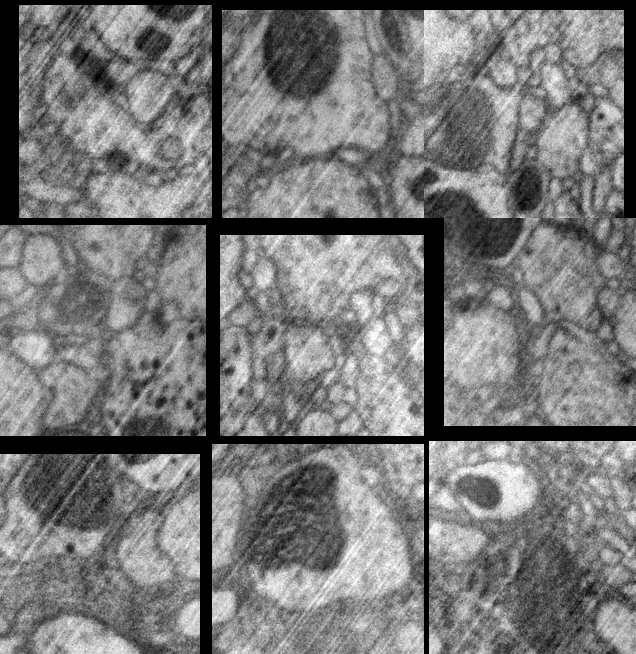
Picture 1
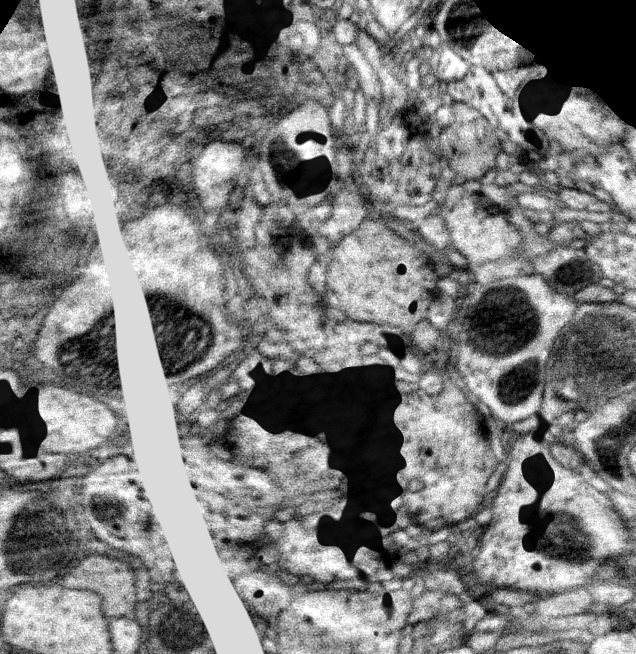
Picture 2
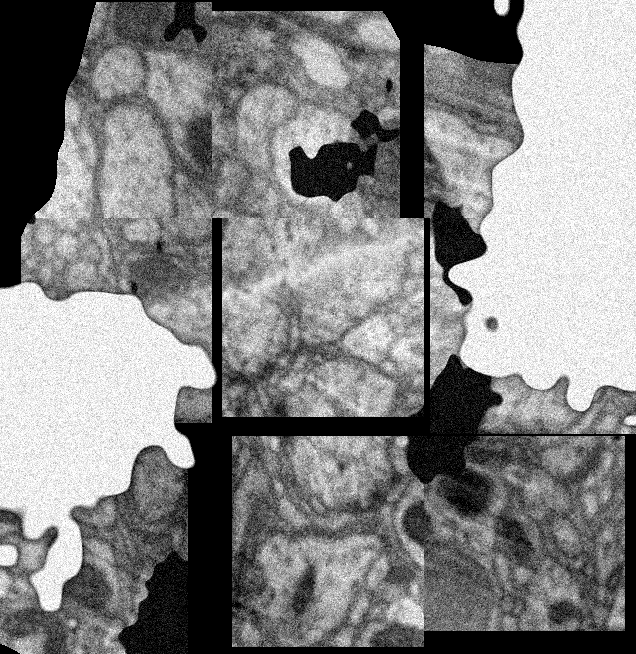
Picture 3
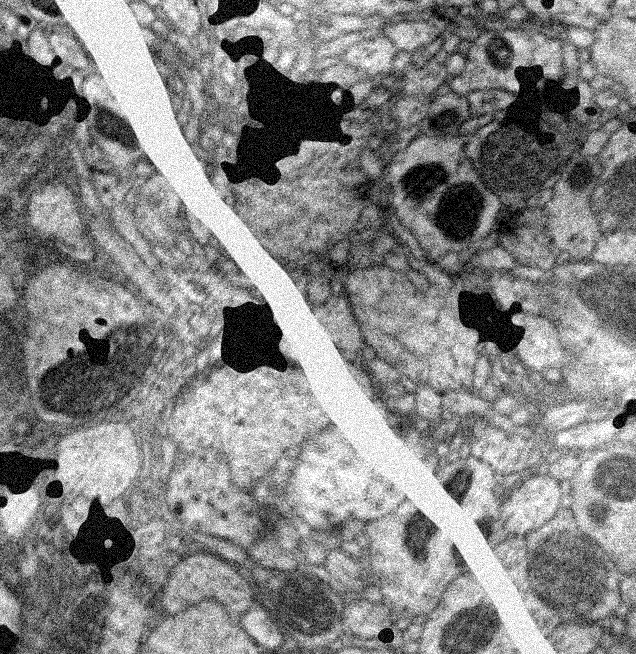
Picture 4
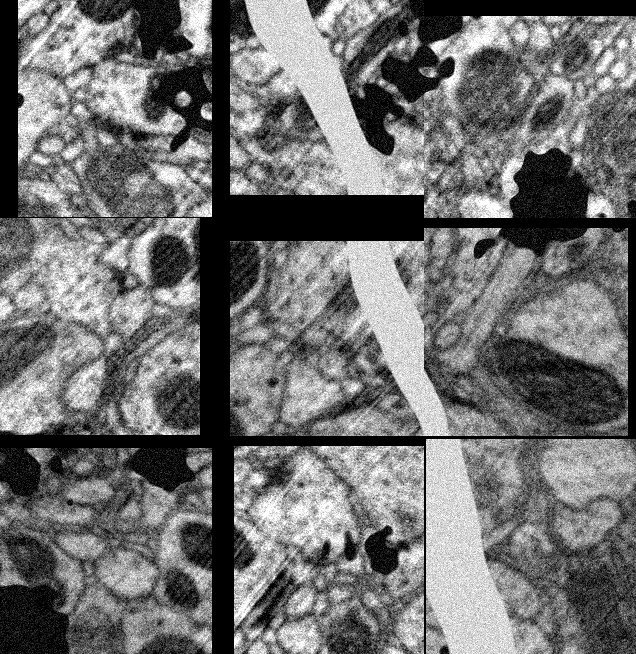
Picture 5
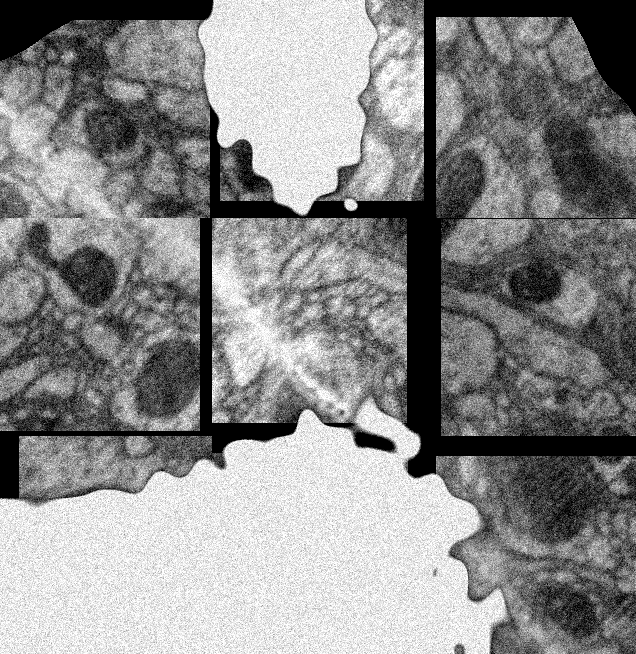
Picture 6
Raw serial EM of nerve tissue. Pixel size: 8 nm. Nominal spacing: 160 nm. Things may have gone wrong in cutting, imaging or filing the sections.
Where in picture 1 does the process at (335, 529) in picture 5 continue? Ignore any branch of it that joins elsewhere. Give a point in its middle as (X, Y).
(190, 273)

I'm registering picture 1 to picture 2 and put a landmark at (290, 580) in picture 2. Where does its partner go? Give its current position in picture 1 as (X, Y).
(135, 286)

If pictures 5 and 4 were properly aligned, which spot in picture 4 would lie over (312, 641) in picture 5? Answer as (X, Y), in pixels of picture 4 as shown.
(348, 622)

